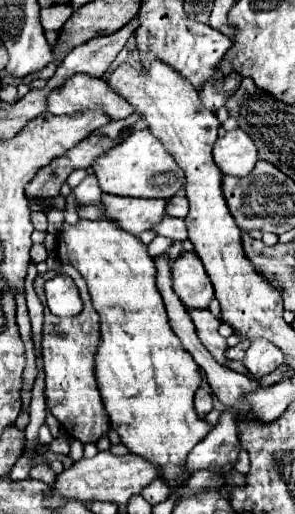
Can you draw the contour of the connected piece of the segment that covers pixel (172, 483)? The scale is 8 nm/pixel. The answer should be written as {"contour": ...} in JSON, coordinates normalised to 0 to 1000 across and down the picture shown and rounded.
{"contour":[[[275,426],[261,438],[220,434],[193,469],[200,508],[247,516],[281,535],[302,558],[308,589],[342,617],[342,671],[322,698],[322,730],[376,831],[403,842],[410,862],[444,881],[485,889],[525,905],[525,912],[539,912],[539,928],[586,955],[647,928],[647,920],[627,912],[634,885],[661,862],[688,858],[715,827],[681,815],[654,792],[654,768],[681,749],[681,718],[620,679],[607,656],[573,632],[553,578],[525,554],[525,512],[498,496],[498,481],[458,457],[410,449],[383,430],[363,426]]]}

